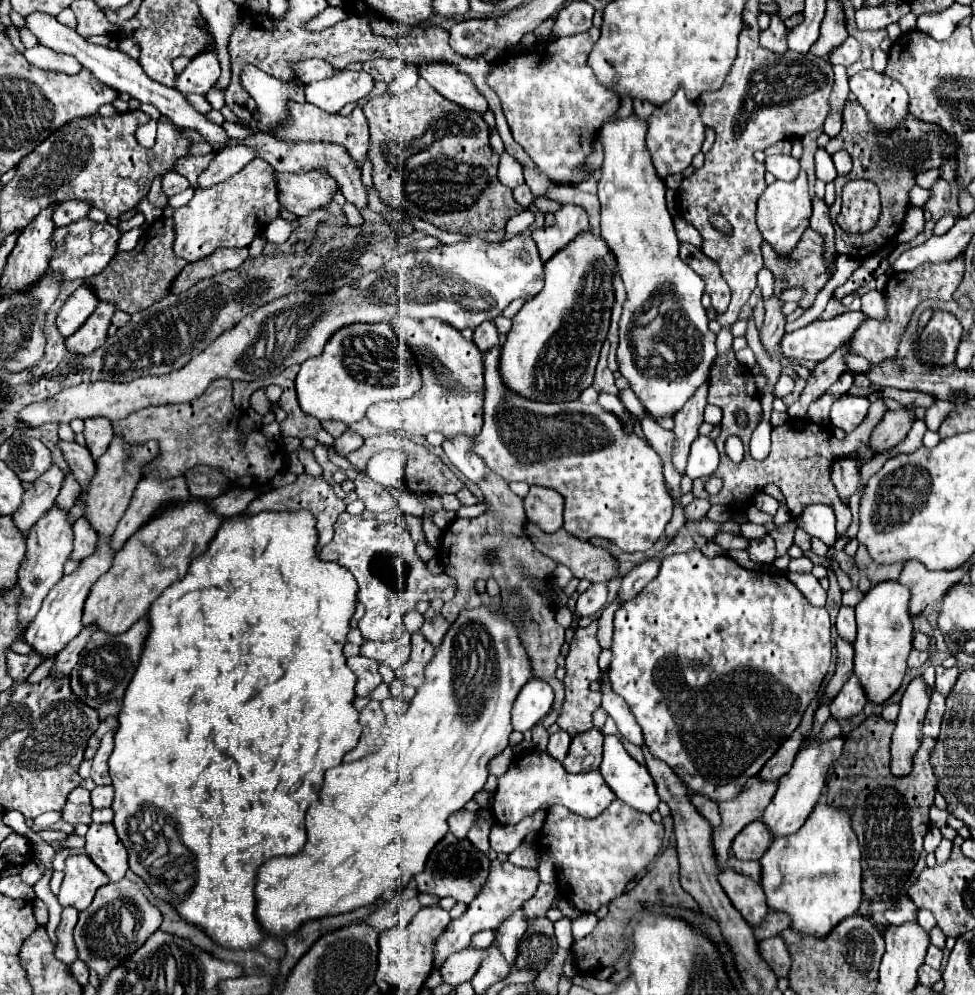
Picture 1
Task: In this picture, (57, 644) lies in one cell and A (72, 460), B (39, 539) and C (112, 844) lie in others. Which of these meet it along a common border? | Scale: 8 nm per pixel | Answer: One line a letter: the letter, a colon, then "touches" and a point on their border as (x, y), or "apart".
A: apart
B: touches (42, 601)
C: apart

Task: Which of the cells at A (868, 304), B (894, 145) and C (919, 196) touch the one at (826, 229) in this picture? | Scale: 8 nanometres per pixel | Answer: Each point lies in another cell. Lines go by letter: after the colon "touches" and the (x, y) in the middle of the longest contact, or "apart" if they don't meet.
A: apart
B: touches (833, 229)
C: apart

